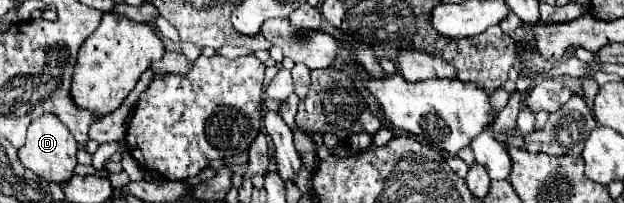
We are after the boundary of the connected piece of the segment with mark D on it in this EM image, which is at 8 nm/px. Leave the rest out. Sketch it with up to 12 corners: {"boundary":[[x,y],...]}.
{"boundary":[[55,115],[29,125],[19,159],[61,185],[73,177],[77,141]]}

